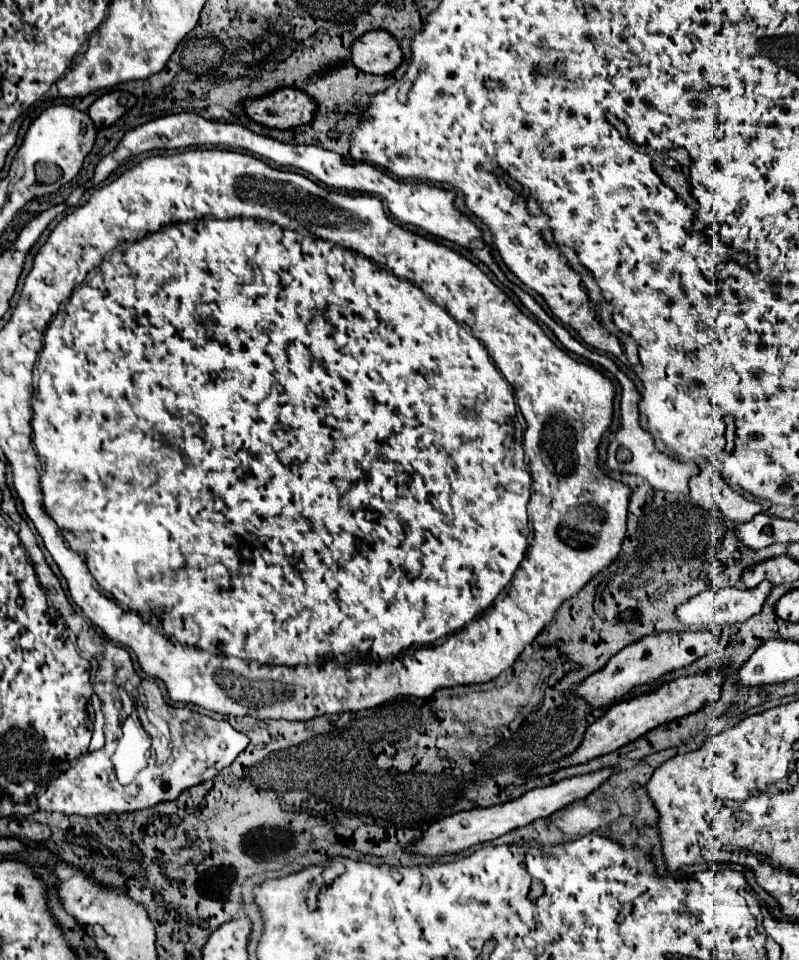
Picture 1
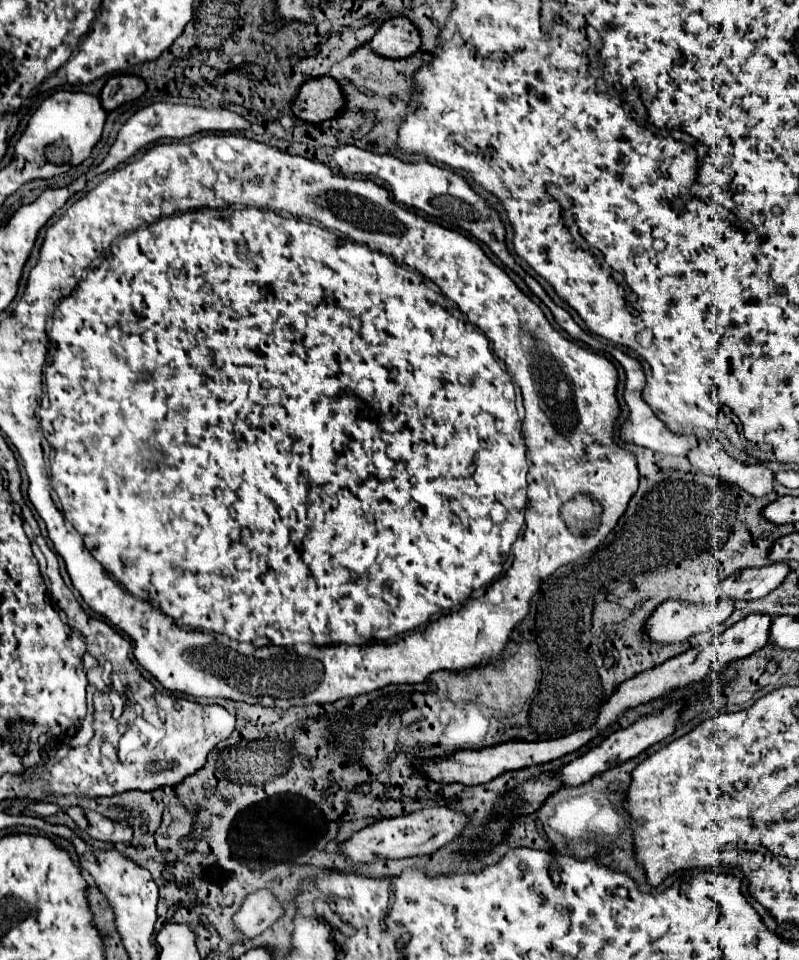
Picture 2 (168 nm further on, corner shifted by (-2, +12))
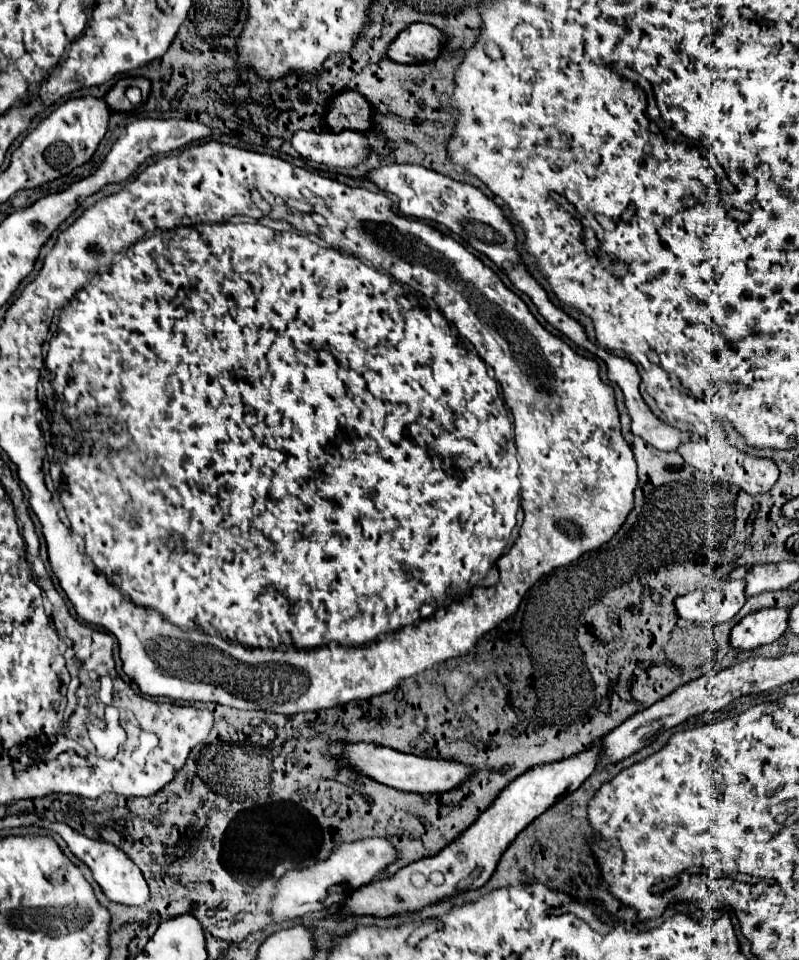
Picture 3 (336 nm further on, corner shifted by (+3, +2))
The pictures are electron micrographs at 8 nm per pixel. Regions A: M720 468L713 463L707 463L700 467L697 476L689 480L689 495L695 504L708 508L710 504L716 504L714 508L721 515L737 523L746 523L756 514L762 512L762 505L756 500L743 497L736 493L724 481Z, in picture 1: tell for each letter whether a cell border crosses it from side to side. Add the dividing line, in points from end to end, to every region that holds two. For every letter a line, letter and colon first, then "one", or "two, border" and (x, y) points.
A: one

